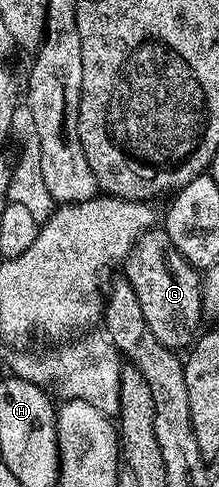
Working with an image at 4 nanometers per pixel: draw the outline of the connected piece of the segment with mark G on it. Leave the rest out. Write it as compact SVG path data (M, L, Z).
M164 229L144 231L137 239L123 264L123 278L135 289L135 297L139 297L139 305L143 309L143 317L147 317L147 325L151 325L151 333L163 341L172 351L180 352L194 342L198 334L197 326L203 323L201 310L201 280L198 268L187 260L171 245L171 237L167 237Z

